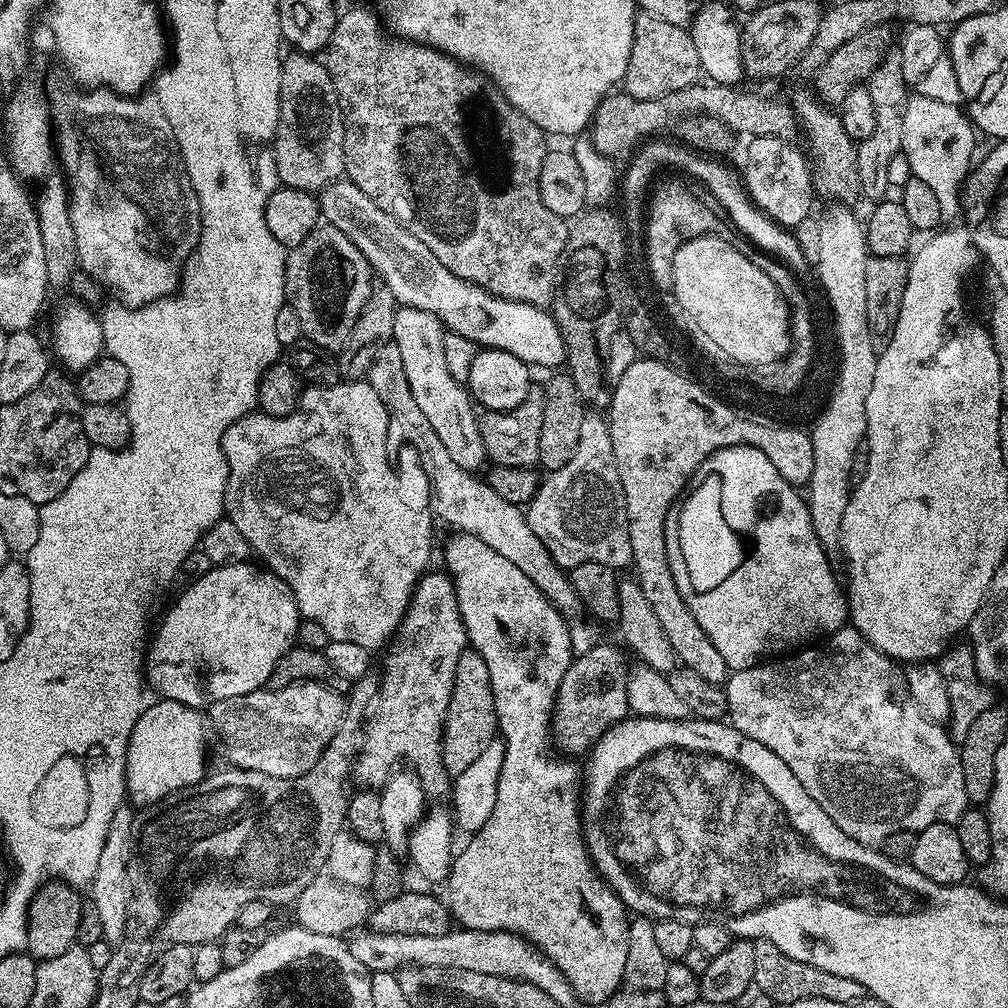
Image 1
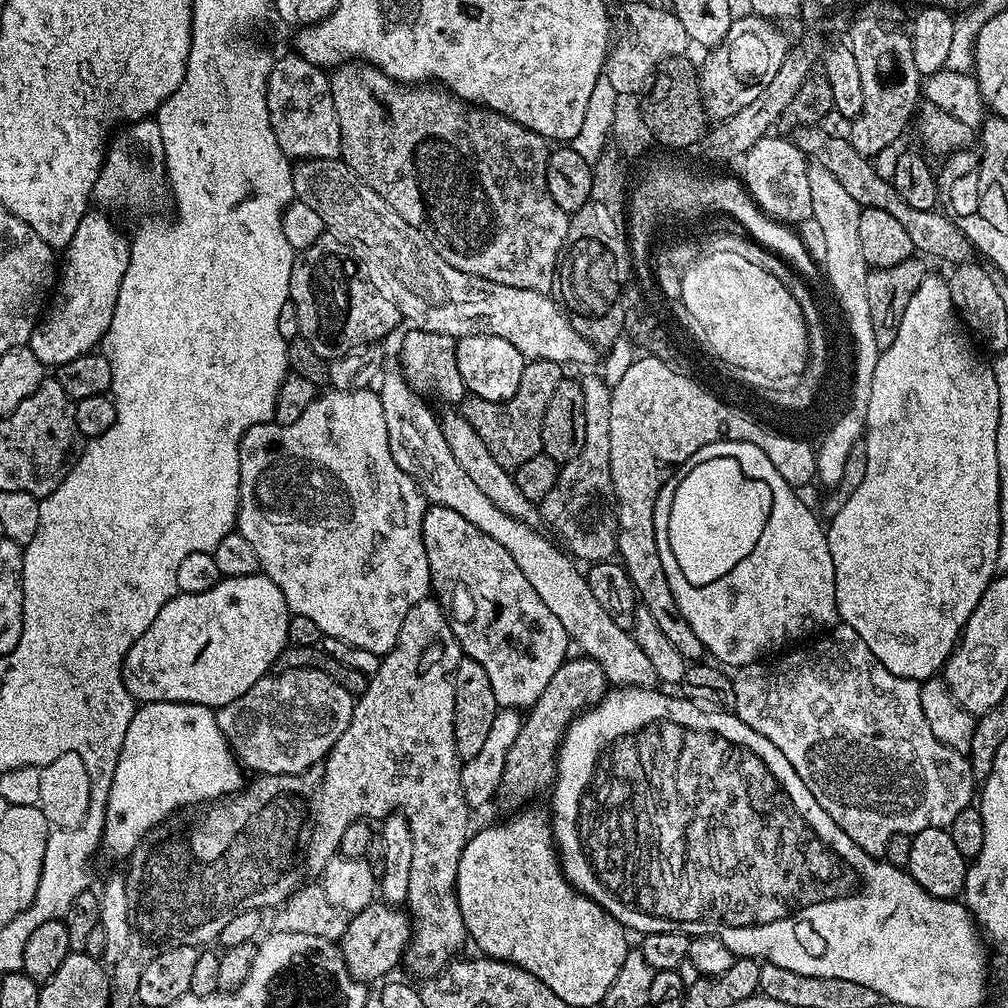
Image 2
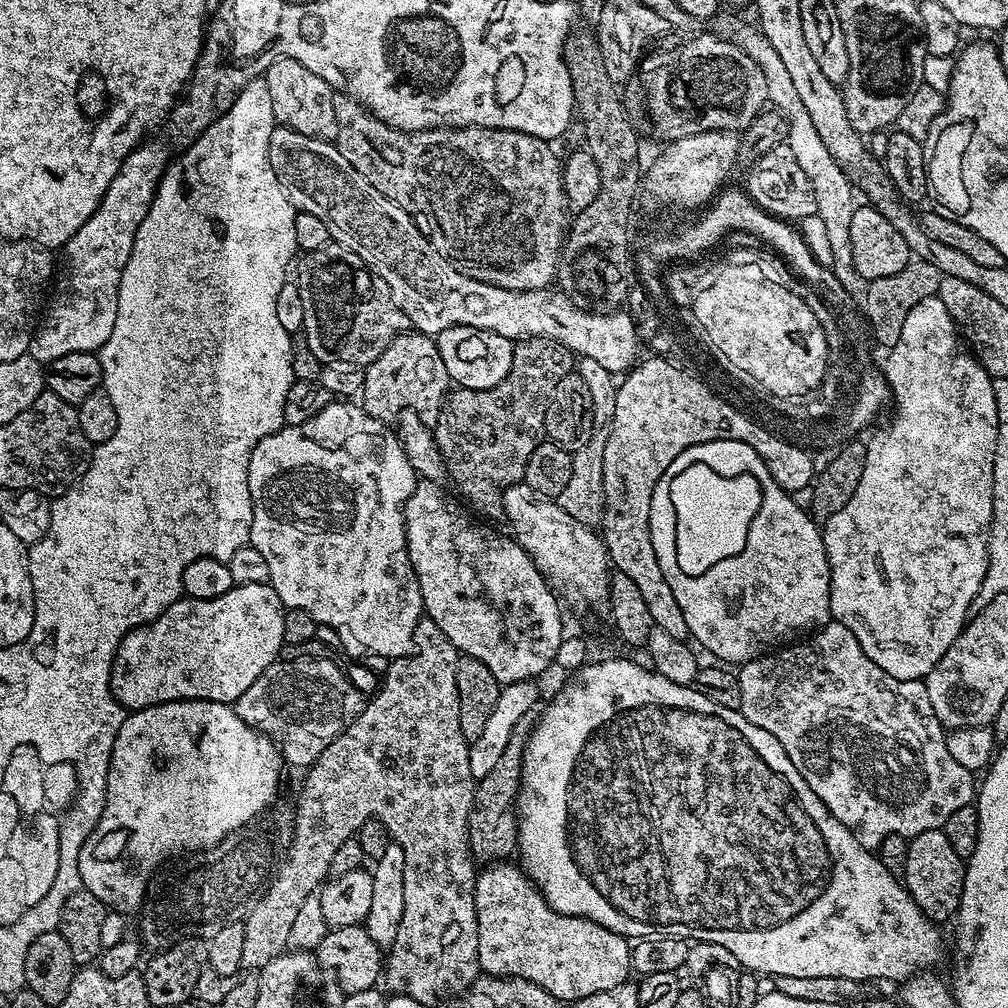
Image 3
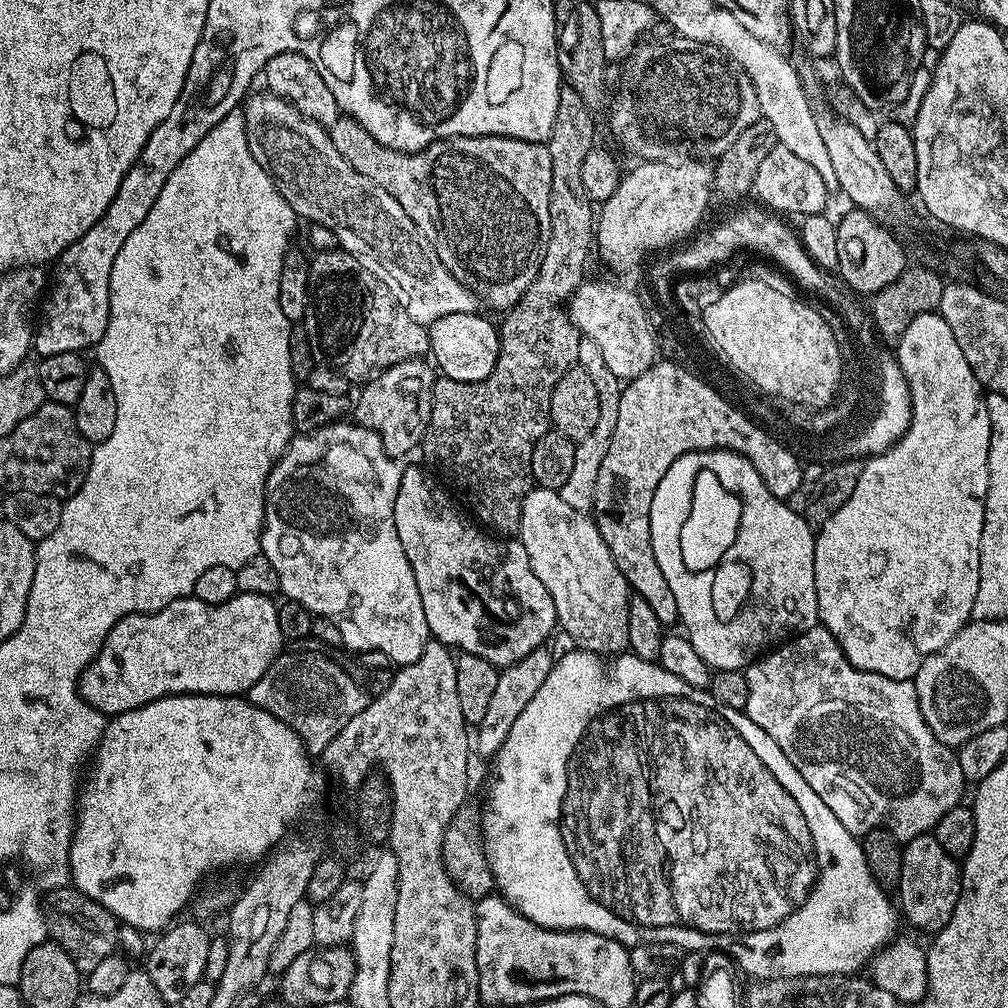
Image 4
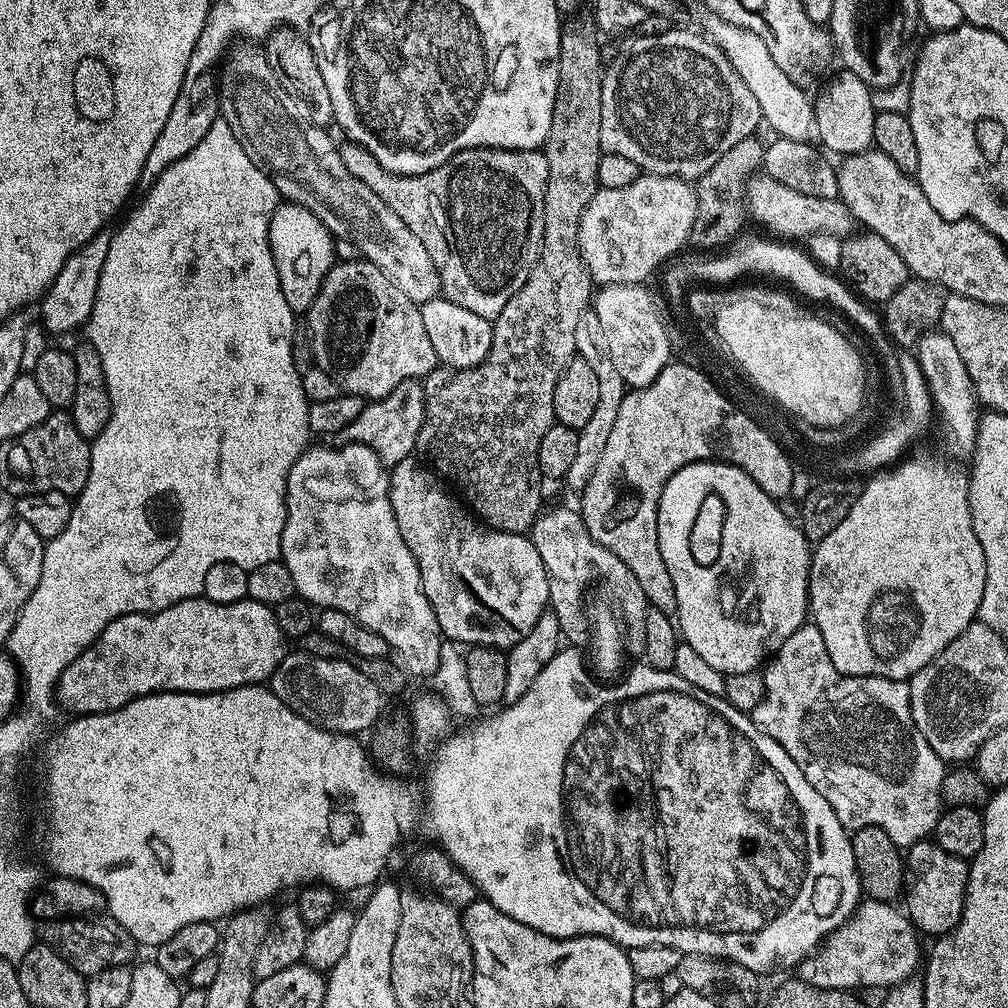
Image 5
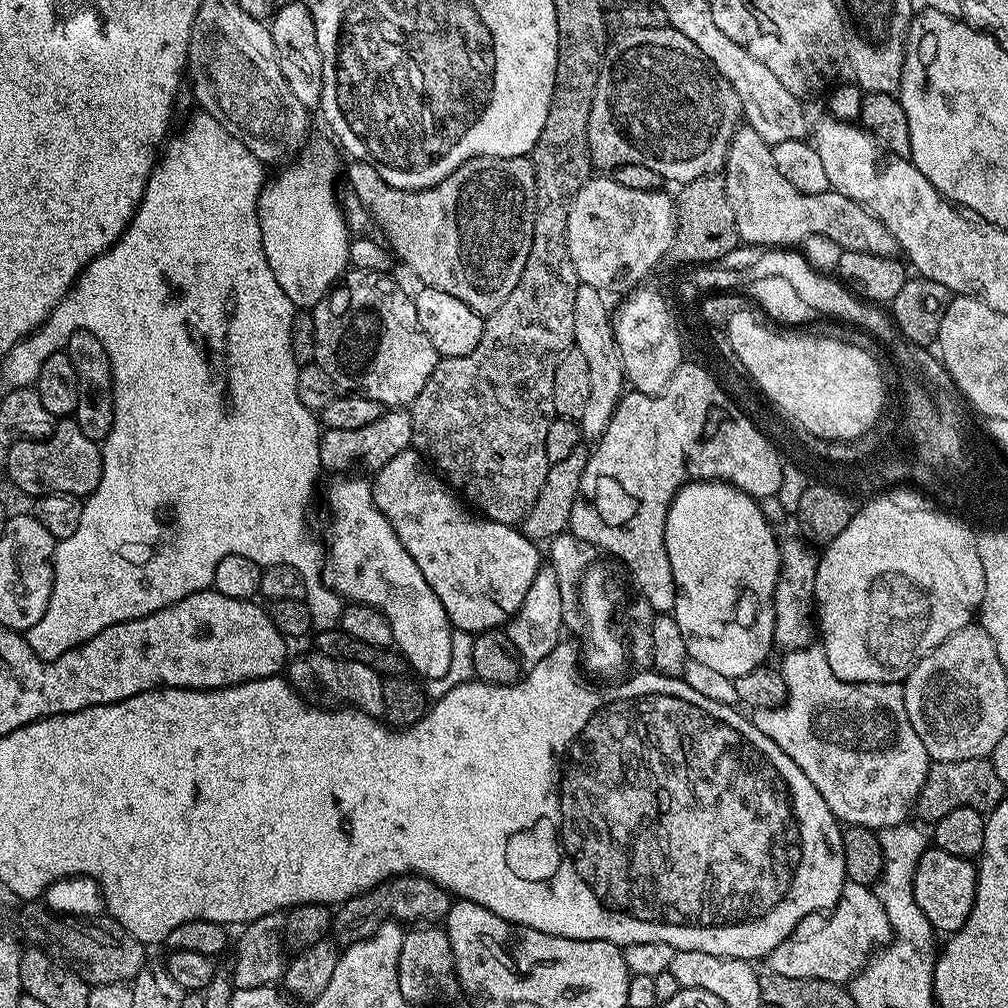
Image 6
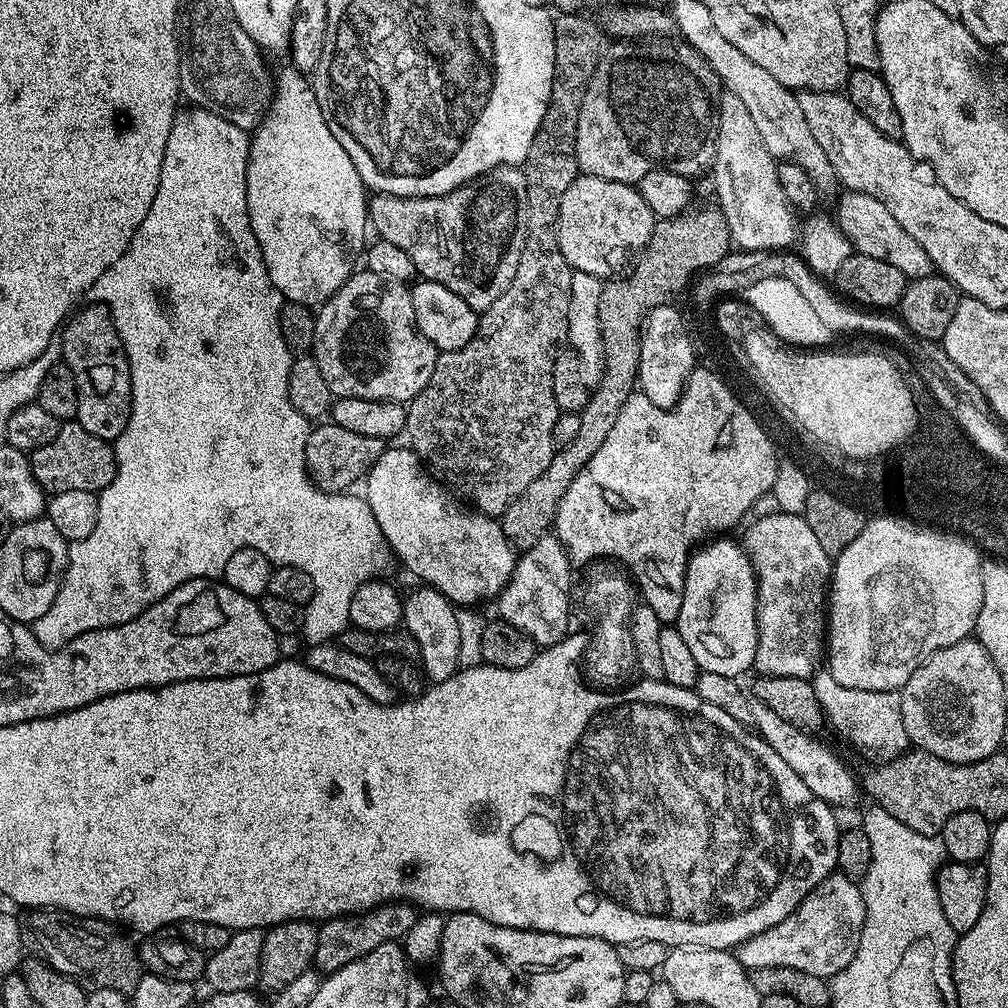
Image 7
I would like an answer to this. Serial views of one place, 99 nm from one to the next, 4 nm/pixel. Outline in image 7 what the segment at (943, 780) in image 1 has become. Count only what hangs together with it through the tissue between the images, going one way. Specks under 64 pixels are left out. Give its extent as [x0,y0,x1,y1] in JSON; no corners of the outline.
[752,671,910,806]

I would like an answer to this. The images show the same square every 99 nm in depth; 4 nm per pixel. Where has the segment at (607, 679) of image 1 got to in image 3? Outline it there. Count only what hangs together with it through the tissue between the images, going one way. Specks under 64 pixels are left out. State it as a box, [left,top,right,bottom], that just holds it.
[468,715,534,862]

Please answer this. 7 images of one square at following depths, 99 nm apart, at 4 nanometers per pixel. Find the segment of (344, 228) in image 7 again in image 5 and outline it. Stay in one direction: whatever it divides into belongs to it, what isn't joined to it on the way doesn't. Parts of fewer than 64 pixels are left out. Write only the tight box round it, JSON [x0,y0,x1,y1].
[268,202,334,313]

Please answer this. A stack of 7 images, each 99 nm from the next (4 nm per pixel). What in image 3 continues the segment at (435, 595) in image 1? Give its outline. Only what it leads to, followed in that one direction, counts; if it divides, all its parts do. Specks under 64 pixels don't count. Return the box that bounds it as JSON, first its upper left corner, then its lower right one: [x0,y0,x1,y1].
[242,618,482,1006]

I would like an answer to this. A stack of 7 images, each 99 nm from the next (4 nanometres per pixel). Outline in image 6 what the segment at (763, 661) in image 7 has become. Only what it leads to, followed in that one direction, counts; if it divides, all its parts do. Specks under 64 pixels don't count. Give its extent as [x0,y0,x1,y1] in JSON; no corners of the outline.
[772,539,818,652]

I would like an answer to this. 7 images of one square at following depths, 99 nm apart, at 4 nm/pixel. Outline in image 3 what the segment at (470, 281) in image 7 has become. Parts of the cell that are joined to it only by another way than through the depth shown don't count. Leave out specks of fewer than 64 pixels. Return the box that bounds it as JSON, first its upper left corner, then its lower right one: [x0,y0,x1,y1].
[334,92,566,292]

